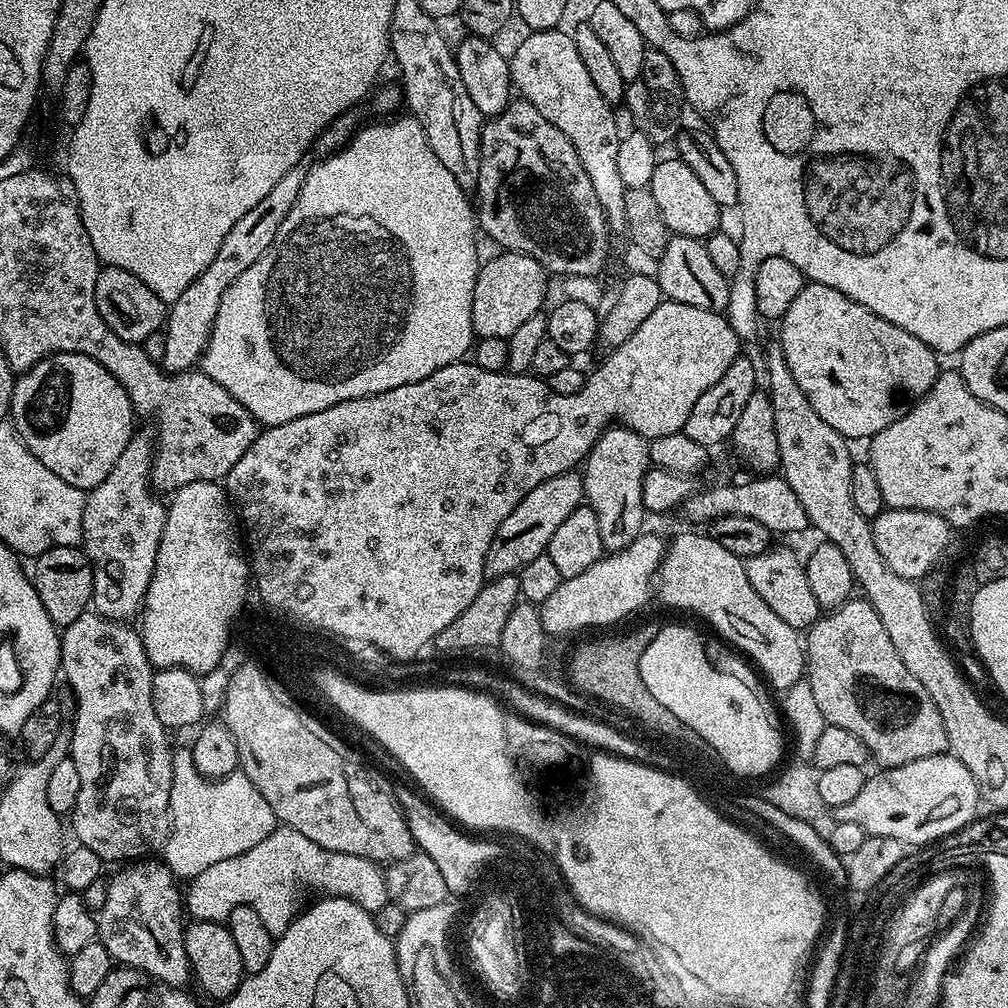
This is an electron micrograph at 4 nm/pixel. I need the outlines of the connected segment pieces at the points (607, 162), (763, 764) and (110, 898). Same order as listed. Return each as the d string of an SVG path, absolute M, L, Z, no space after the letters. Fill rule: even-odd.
M529 31L527 33L528 37L517 46L516 53L510 56L511 83L514 85L515 91L523 99L529 100L538 110L538 114L542 114L542 118L546 118L546 122L554 122L554 126L558 126L558 130L562 130L562 134L566 134L566 138L570 138L578 158L598 194L598 202L606 214L609 229L613 233L623 233L626 229L625 196L628 189L625 188L622 177L618 174L617 157L622 136L620 132L616 133L616 116L612 113L615 111L613 105L605 102L602 94L598 94L598 89L594 86L594 81L591 80L590 73L587 72L581 56L578 55L578 46L572 40L571 35L567 31L565 33L560 31Z
M665 623L654 642L642 654L640 668L646 689L654 694L662 706L666 706L666 710L672 709L673 714L682 718L682 722L688 723L690 730L704 732L704 736L712 740L712 745L720 748L722 755L728 759L728 764L733 764L740 772L761 772L763 777L772 772L771 768L779 762L780 755L784 752L784 740L780 737L775 722L768 717L767 706L746 681L712 665L712 660L694 629L687 628L684 624Z
M136 862L131 866L124 866L120 873L116 877L107 881L108 889L106 890L105 904L101 906L98 911L98 939L101 944L106 946L106 950L112 955L113 961L117 965L127 966L130 968L136 968L140 972L147 974L153 981L161 980L164 986L179 987L184 986L187 980L190 980L190 969L188 967L188 955L186 954L186 946L184 945L184 929L186 927L185 921L180 921L180 912L182 916L182 892L176 889L178 885L177 877L173 876L168 871L167 867L163 863L157 862L157 864L148 864L152 862Z

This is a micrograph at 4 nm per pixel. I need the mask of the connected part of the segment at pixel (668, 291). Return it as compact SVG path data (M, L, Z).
M669 235L666 250L662 250L655 264L656 281L667 299L686 306L698 306L698 310L723 313L730 298L729 277L724 276L714 262L710 262L710 254L706 254L703 243L697 237Z

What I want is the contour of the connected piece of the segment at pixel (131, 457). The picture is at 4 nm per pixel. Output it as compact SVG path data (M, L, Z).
M140 433L133 434L133 436L128 439L126 450L122 450L122 454L118 454L118 462L114 462L110 474L106 474L106 478L102 478L100 485L98 485L97 488L91 489L84 498L84 509L82 510L82 538L80 539L80 544L82 545L84 555L87 556L88 561L92 564L92 603L90 608L91 611L97 612L99 616L104 616L108 620L118 620L121 622L131 621L131 616L134 615L133 617L135 617L137 613L141 611L144 603L144 595L150 586L150 578L154 574L154 566L156 565L156 559L158 558L158 546L160 545L162 530L164 529L164 513L166 508L163 503L160 505L159 498L161 499L161 497L150 487L153 455L153 435L151 433L146 435Z

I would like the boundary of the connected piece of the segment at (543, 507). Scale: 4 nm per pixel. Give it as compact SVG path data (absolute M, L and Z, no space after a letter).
M579 471L563 472L534 486L534 490L514 506L506 522L498 526L498 534L494 534L494 542L490 542L490 550L484 559L485 577L493 580L499 576L511 576L519 573L526 562L534 562L534 558L545 555L558 526L562 526L562 522L566 522L566 518L584 503L584 478Z

